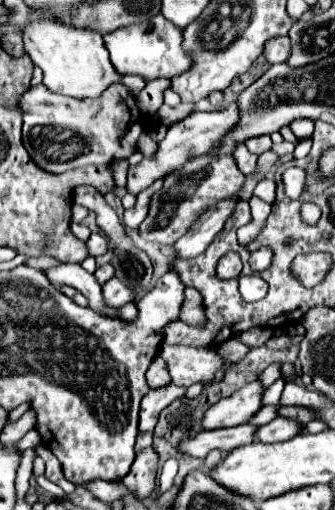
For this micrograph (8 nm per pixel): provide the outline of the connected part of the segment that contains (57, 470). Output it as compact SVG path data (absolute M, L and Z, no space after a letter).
M38 446L38 456L42 456L42 460L46 462L46 478L48 478L50 482L58 484L66 494L72 494L76 486L64 478L62 466L60 466L60 462L56 460L56 456L52 454L52 450L50 450L48 446Z

